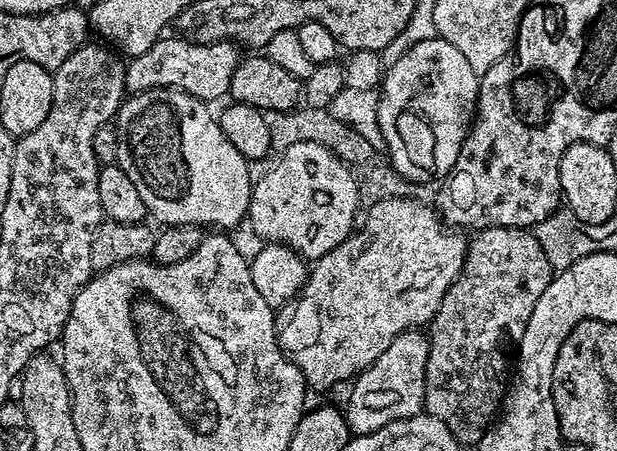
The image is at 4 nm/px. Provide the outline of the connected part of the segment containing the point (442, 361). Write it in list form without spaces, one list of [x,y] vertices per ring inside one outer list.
[[[482,227],[468,241],[462,272],[446,288],[434,318],[428,323],[430,354],[426,363],[426,386],[430,395],[458,395],[468,407],[482,413],[497,412],[506,393],[506,352],[513,350],[522,340],[532,307],[550,286],[552,270],[544,255],[544,247],[535,239],[533,232],[504,227]]]

